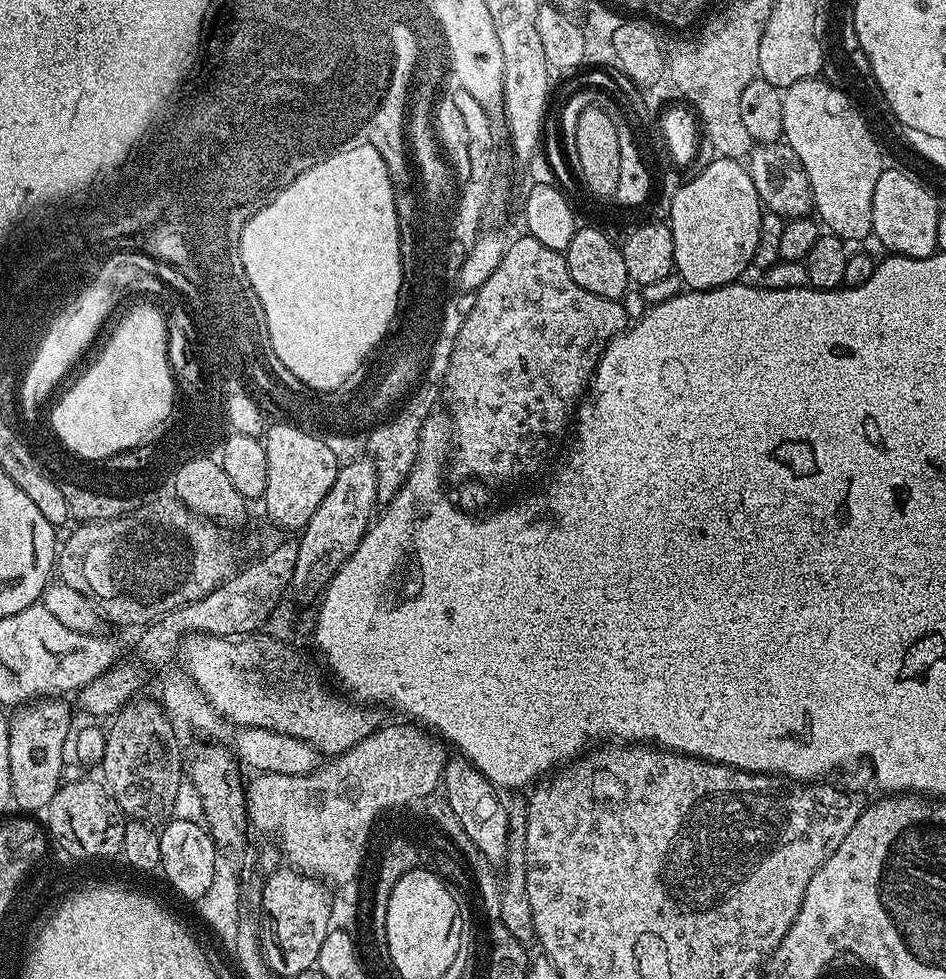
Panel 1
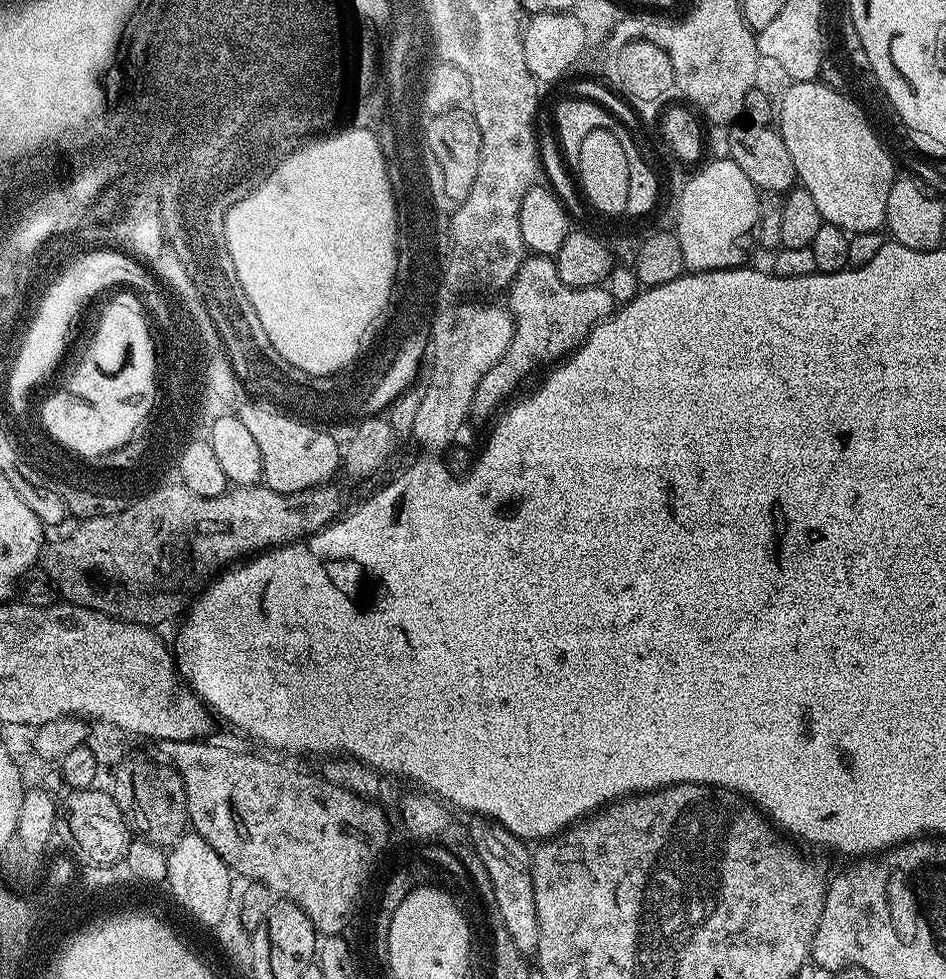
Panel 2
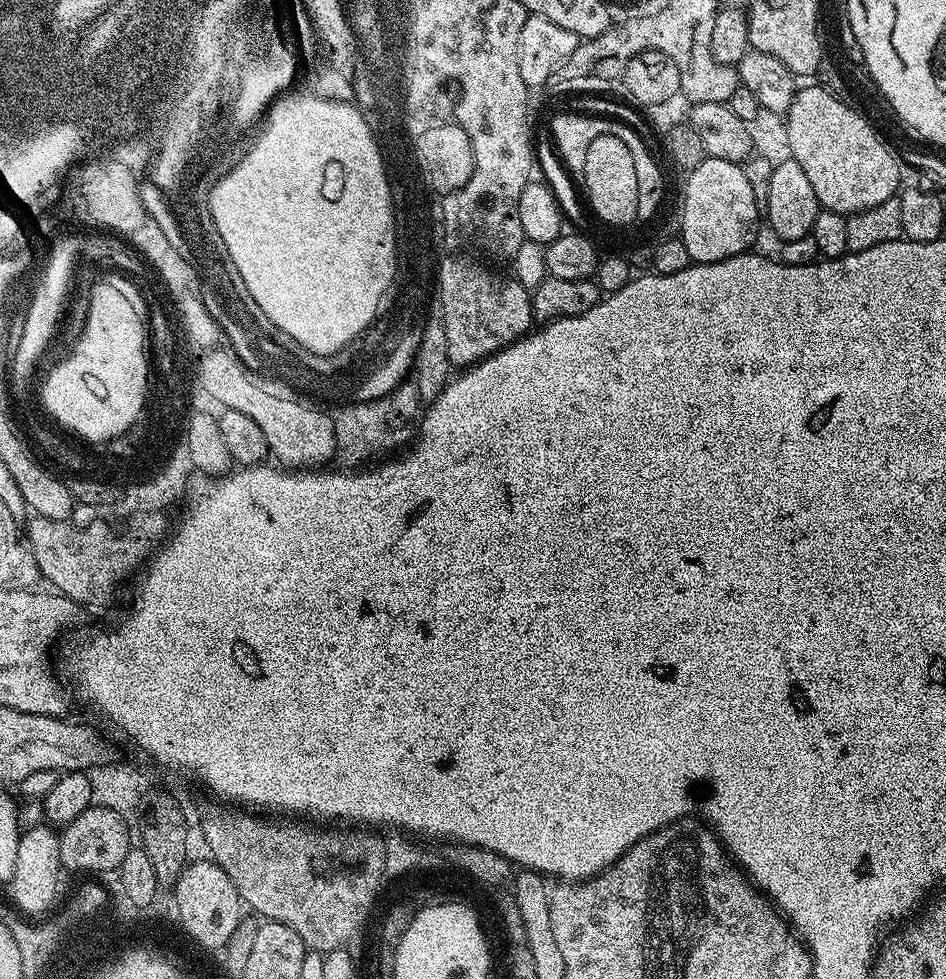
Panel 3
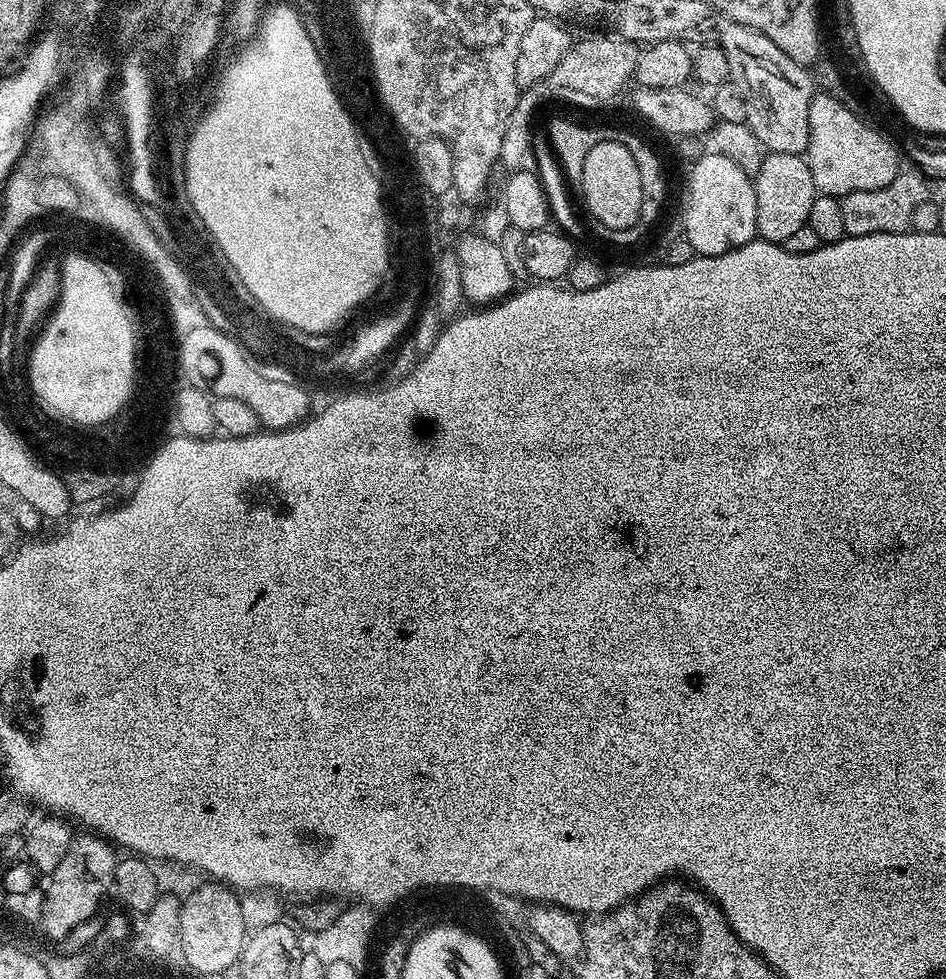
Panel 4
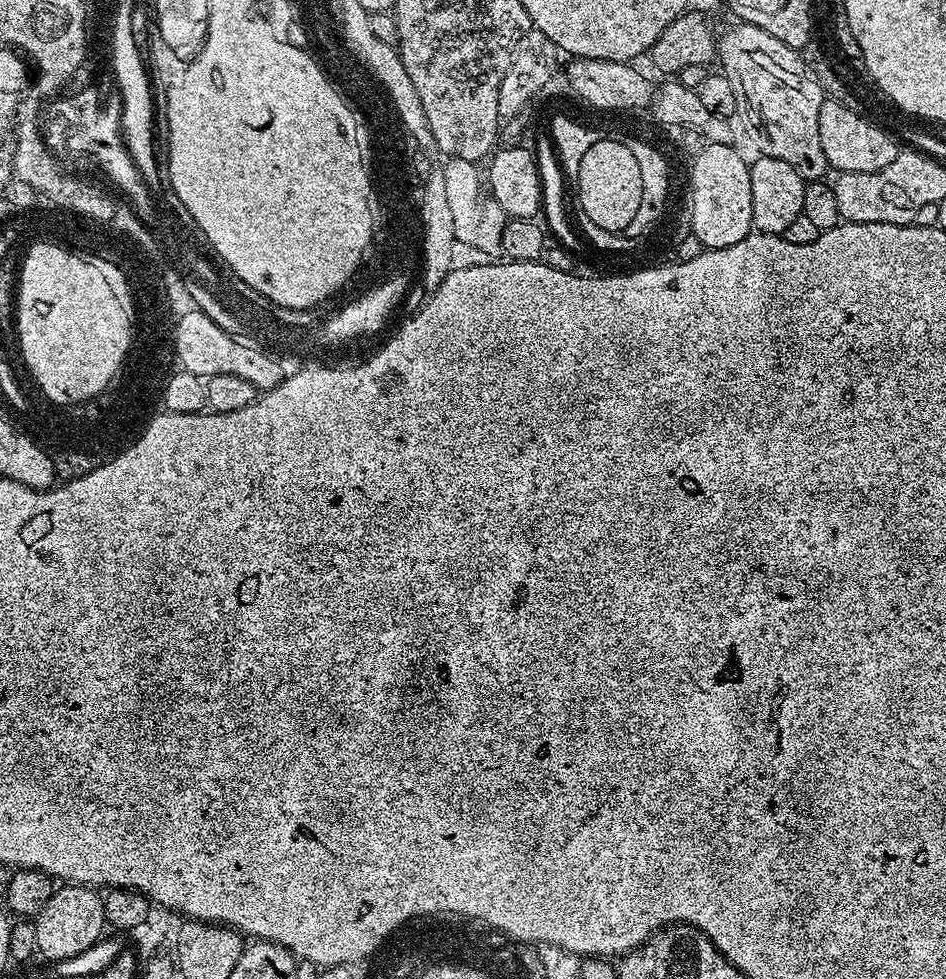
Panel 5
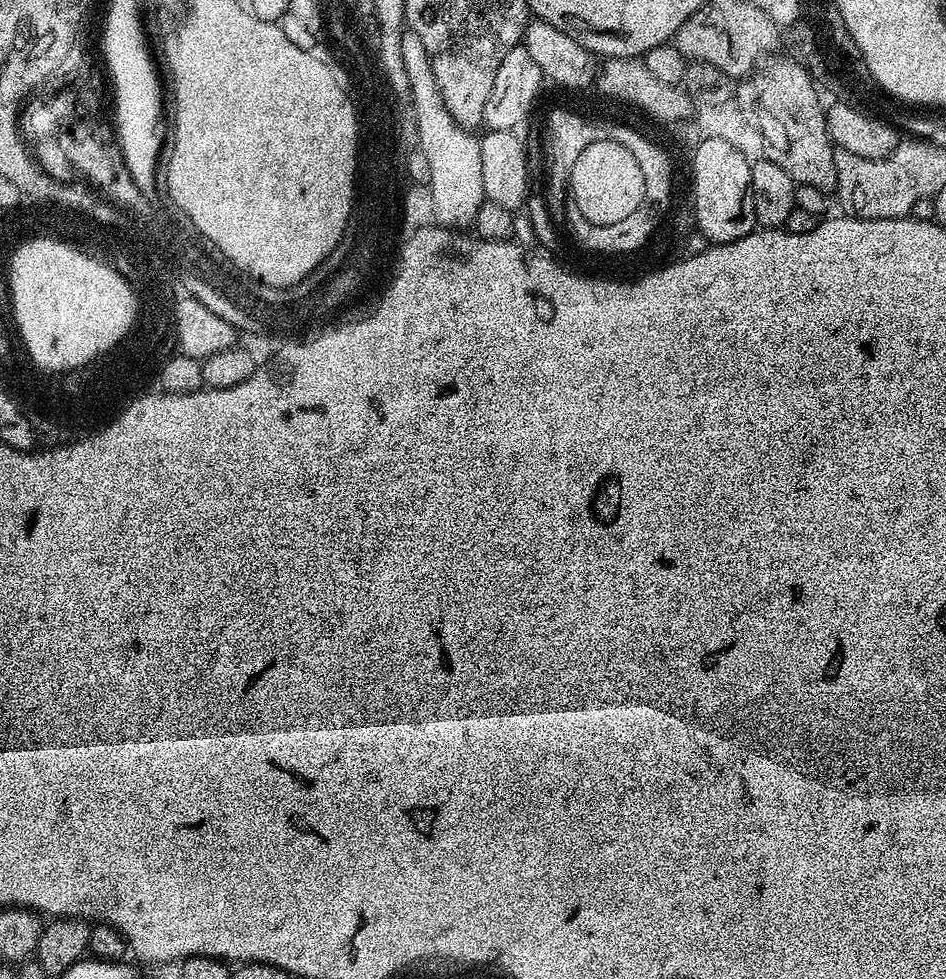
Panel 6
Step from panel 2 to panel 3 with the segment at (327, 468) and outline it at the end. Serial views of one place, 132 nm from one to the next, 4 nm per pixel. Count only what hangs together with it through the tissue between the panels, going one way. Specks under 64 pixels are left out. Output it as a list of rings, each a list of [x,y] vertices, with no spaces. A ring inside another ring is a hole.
[[[227,346],[210,349],[199,357],[198,364],[200,384],[208,391],[209,398],[217,400],[221,409],[233,408],[258,422],[271,459],[277,465],[288,470],[316,470],[324,466],[324,458],[333,450],[335,430],[331,424],[323,421],[323,416],[298,411],[295,405],[287,403],[285,399],[278,401],[275,393],[268,397],[264,384],[256,380],[256,374]]]

